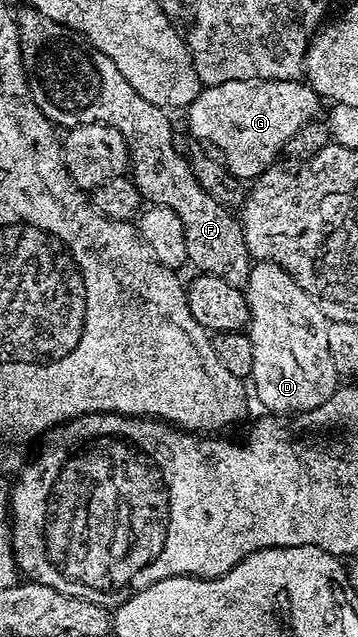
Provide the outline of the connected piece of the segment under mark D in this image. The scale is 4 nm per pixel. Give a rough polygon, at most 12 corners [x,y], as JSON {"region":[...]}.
{"region":[[255,262],[250,385],[272,415],[338,388],[329,319],[281,265]]}

